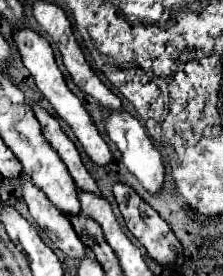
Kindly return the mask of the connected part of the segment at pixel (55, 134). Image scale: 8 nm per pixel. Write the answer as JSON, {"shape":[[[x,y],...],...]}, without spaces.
{"shape":[[[34,104],[32,110],[34,110],[34,114],[36,114],[36,118],[38,118],[40,126],[42,126],[44,138],[46,138],[48,144],[58,152],[58,156],[62,158],[62,162],[68,166],[68,172],[70,172],[70,176],[74,178],[76,186],[78,186],[80,190],[100,194],[100,190],[98,190],[94,178],[92,178],[92,176],[88,174],[88,170],[84,168],[82,158],[80,158],[80,154],[78,154],[74,142],[62,132],[58,120],[52,118],[40,104]]]}

